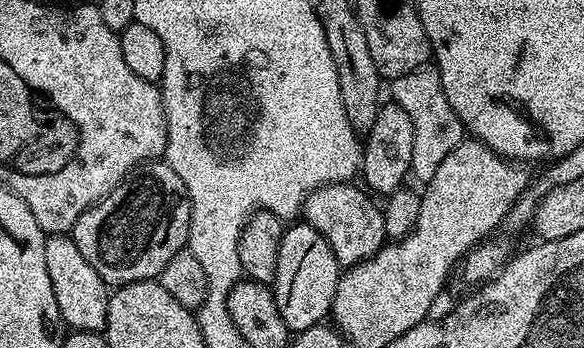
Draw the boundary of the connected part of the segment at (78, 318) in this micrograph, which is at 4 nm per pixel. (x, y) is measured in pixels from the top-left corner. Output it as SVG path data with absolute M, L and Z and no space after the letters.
M46 235L43 259L47 262L47 274L51 277L51 290L55 290L55 302L59 302L59 314L65 319L66 325L75 332L101 332L107 322L107 306L111 288L95 270L95 266L91 266L91 262L87 262L87 258L79 254L79 246L75 246L72 235Z

